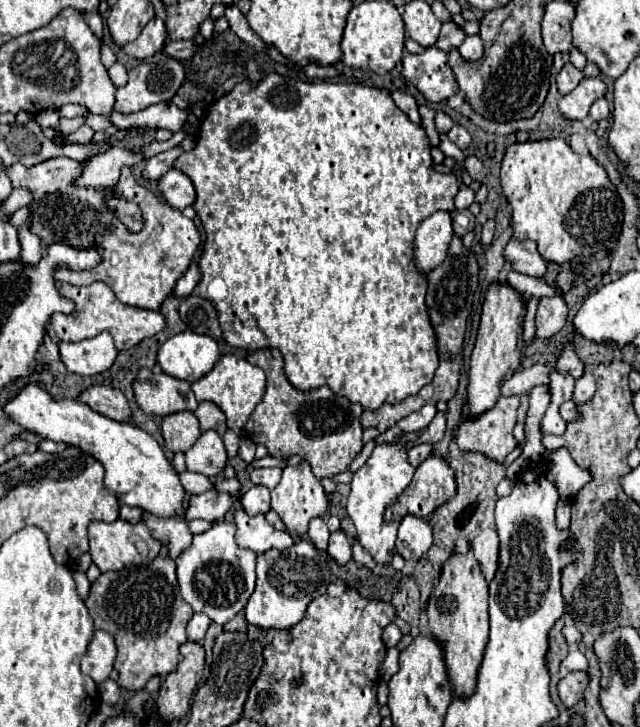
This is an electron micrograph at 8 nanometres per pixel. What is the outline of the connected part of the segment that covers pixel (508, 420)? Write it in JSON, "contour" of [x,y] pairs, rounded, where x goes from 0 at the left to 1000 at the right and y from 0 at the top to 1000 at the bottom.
{"contour":[[[795,545],[795,547],[780,547],[780,553],[761,564],[755,569],[748,569],[744,575],[723,575],[711,594],[708,594],[708,608],[717,613],[717,619],[748,619],[755,624],[761,624],[764,630],[786,635],[789,627],[795,622],[802,622],[805,616],[811,616],[814,611],[805,605],[802,600],[802,589],[805,589],[805,572],[808,572],[808,561],[811,561],[811,545]]]}

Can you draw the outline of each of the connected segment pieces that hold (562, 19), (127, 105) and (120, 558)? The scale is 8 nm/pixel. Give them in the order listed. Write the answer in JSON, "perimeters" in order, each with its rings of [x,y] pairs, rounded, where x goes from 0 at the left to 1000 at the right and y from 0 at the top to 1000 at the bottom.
{"perimeters":[[[[858,3],[845,30],[848,61],[858,74],[892,72],[892,30],[898,25],[898,8],[892,3]]],[[[280,83],[227,85],[202,99],[202,113],[180,127],[180,154],[208,157],[227,151],[236,143],[267,138],[289,107],[289,96]]],[[[192,713],[167,721],[167,718],[142,718],[139,721],[139,762],[148,779],[158,787],[167,784],[189,784],[202,776],[230,776],[236,773],[252,757],[252,746],[242,746],[223,718],[205,721]]]]}

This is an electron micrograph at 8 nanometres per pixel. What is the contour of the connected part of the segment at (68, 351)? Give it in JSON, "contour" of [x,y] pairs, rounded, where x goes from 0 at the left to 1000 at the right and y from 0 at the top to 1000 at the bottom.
{"contour":[[[158,457],[148,465],[127,470],[92,470],[95,495],[108,512],[123,517],[145,517],[170,509],[183,492],[183,479],[173,459]]]}

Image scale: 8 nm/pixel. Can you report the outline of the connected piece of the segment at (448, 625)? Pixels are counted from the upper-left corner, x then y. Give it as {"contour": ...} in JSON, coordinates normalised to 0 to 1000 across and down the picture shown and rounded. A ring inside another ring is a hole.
{"contour":[[[733,748],[730,762],[705,762],[692,776],[686,801],[670,823],[670,864],[677,878],[683,878],[695,894],[695,913],[708,941],[711,955],[736,955],[742,949],[742,922],[748,919],[748,905],[755,905],[755,889],[764,872],[764,845],[761,845],[761,798],[752,787],[748,773],[739,765],[739,751]]]}

